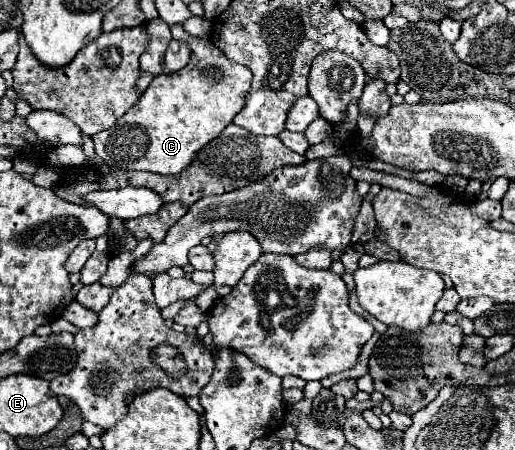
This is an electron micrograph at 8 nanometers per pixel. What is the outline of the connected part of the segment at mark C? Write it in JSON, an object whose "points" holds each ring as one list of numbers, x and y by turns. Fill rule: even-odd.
{"points":[[182,25,170,29,173,39,186,42,192,50,188,66,168,76,156,76,138,104,134,104,112,128,92,136,96,154,112,170,178,174,244,106,252,82,250,70,226,58,208,38,194,38]]}

